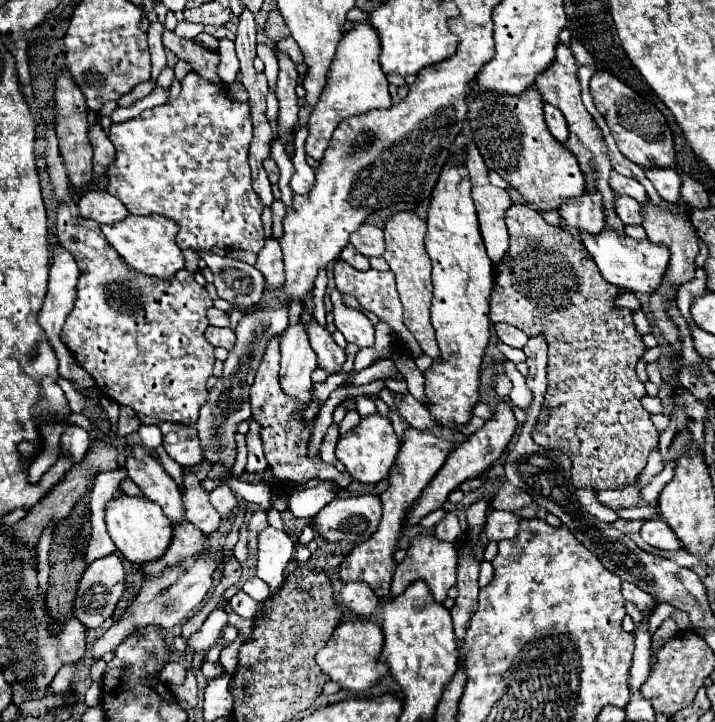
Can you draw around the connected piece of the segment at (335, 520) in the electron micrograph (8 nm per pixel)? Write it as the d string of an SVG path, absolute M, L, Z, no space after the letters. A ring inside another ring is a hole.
M351 496L329 502L317 516L309 518L309 524L317 526L319 534L329 542L347 540L351 544L365 542L377 530L381 522L379 496Z

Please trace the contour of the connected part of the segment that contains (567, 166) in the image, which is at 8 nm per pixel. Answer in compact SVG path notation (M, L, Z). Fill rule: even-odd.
M537 88L527 90L521 98L501 94L481 94L473 98L469 102L469 126L473 128L473 142L487 168L495 170L539 212L557 210L569 200L583 198L583 172L575 158L571 158L547 130L543 100L539 98Z

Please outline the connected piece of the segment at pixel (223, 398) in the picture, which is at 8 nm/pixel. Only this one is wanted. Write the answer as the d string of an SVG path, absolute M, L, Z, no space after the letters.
M261 310L255 314L245 314L243 320L239 322L235 334L237 334L237 344L229 352L229 358L225 360L223 374L217 378L215 388L209 392L207 402L203 404L197 420L197 430L199 430L199 440L203 446L203 456L207 462L227 462L227 466L233 466L233 460L237 456L235 450L235 432L237 424L241 420L251 418L251 408L249 408L249 388L255 378L255 370L259 366L259 358L263 356L263 346L273 338L275 334L281 334L289 322L287 322L289 310Z

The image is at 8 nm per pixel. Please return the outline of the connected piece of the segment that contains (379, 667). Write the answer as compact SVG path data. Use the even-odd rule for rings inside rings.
M361 620L343 622L335 628L329 642L317 652L315 660L319 668L325 674L329 674L329 678L337 682L343 690L367 692L387 674L387 666L377 662L381 648L383 648L383 632L375 622L361 622Z

